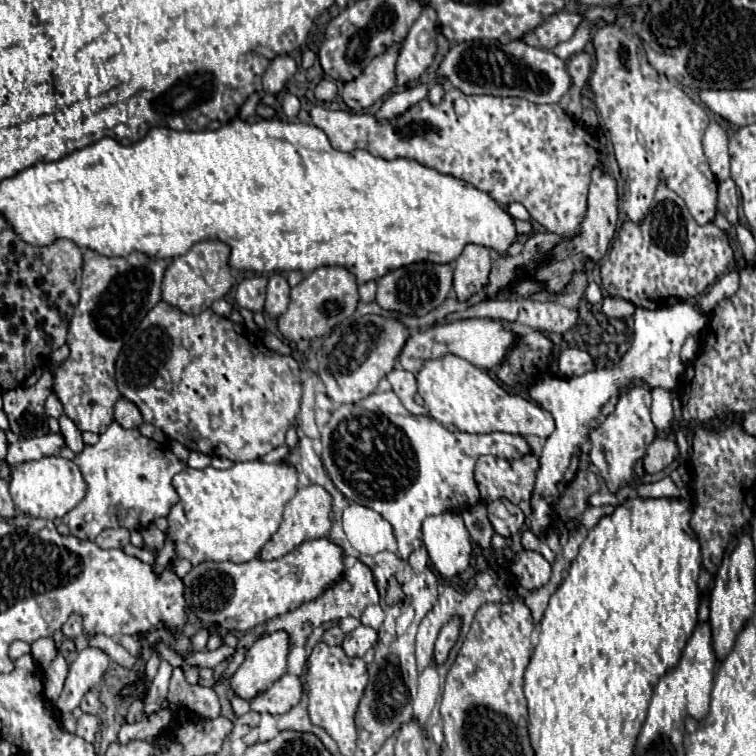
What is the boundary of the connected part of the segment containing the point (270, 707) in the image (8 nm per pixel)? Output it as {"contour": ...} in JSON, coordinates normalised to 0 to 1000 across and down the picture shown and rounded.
{"contour":[[[376,892],[370,899],[362,902],[360,910],[339,921],[331,929],[331,937],[341,944],[376,944],[399,926],[399,918],[402,910],[397,897],[389,892]]]}

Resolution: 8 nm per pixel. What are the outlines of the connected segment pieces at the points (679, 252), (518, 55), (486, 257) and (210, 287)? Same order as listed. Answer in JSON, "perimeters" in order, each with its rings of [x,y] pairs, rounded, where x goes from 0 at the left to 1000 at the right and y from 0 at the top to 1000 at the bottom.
{"perimeters":[[[[873,241],[852,294],[849,296],[825,294],[823,302],[817,304],[804,344],[796,347],[796,378],[807,392],[820,392],[847,407],[870,410],[897,399],[923,394],[939,376],[944,376],[963,357],[968,347],[971,347],[971,336],[963,312],[942,294],[934,299],[921,296],[905,265],[894,254],[889,254],[878,241]]],[[[659,53],[608,56],[595,63],[579,90],[579,101],[593,103],[614,124],[651,124],[683,127],[706,138],[738,138],[754,116],[754,98],[749,82],[728,66],[704,63],[693,56],[661,58]]],[[[619,323],[601,347],[601,386],[608,399],[616,399],[646,376],[648,333],[640,325]]],[[[272,317],[272,320],[257,323],[243,339],[233,339],[228,344],[228,352],[222,352],[222,357],[217,362],[214,397],[220,397],[222,402],[238,407],[246,415],[265,415],[265,413],[275,410],[283,397],[296,394],[302,389],[302,384],[307,381],[307,376],[310,376],[310,365],[304,362],[304,325],[294,317]]]]}

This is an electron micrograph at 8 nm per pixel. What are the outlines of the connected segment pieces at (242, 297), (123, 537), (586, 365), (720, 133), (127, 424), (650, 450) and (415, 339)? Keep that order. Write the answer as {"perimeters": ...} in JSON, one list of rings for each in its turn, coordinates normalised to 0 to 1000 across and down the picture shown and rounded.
{"perimeters":[[[[349,365],[320,370],[315,376],[315,384],[312,384],[312,402],[317,407],[331,410],[331,413],[347,413],[349,392],[352,392],[352,376],[354,376],[354,370]]],[[[151,698],[151,701],[138,701],[130,712],[127,720],[132,725],[164,725],[172,720],[172,704],[167,698]]],[[[751,460],[741,468],[738,484],[743,497],[770,497],[786,487],[786,479],[778,466],[765,460]]],[[[939,161],[931,177],[931,204],[937,209],[939,225],[950,238],[966,235],[966,206],[963,206],[963,180],[950,161]]],[[[159,526],[153,532],[153,540],[151,540],[151,556],[156,561],[161,561],[164,566],[185,566],[190,553],[185,548],[185,542],[180,540],[180,534],[175,534],[172,529],[164,529]]],[[[870,577],[857,593],[854,593],[854,603],[849,608],[854,627],[868,627],[876,619],[881,619],[884,614],[889,614],[889,608],[897,603],[897,590],[892,579],[881,579],[881,577]]],[[[635,421],[610,422],[603,423],[603,426],[574,429],[563,437],[545,439],[542,447],[537,450],[529,471],[526,471],[526,479],[534,489],[550,495],[558,487],[561,476],[582,474],[582,471],[590,471],[590,468],[603,468],[603,471],[619,476],[622,481],[627,481],[632,487],[651,489],[664,479],[667,468],[680,458],[680,452],[683,452],[683,442],[677,437],[664,434],[651,421],[640,421],[640,423],[635,423]]]]}

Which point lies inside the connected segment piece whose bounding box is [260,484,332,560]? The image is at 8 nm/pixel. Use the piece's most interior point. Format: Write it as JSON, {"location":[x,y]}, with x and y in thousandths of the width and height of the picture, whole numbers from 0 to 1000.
{"location":[407,681]}

